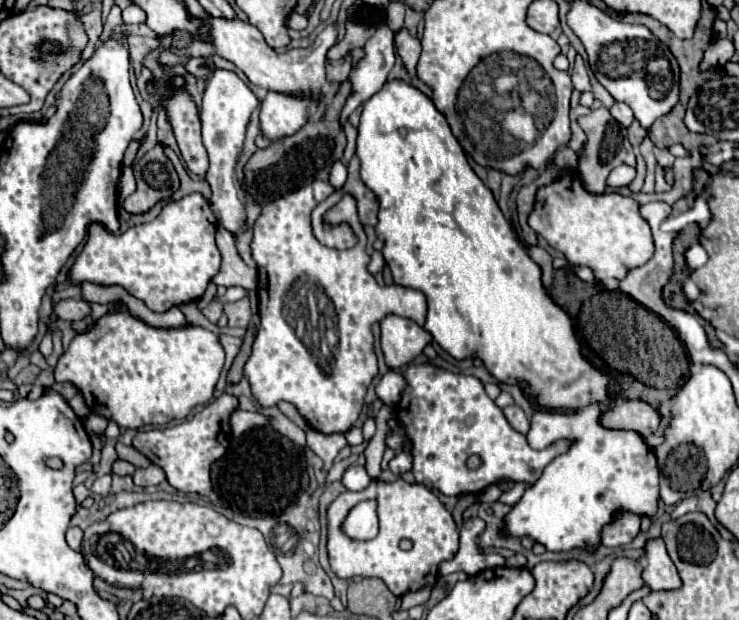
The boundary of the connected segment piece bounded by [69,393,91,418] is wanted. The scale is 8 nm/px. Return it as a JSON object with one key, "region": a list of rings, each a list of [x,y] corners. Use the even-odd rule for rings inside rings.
{"region":[[[80,393],[69,401],[69,405],[79,418],[84,418],[91,412]]]}

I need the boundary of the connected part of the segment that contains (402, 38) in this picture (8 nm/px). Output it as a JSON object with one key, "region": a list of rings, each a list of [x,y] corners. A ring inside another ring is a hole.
{"region":[[[401,29],[395,35],[395,43],[397,43],[397,53],[403,59],[409,75],[415,75],[415,65],[417,65],[419,55],[421,55],[421,41],[411,37],[405,29]]]}

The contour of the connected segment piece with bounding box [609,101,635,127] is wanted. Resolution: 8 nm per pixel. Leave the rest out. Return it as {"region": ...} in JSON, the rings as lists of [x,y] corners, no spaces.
{"region":[[[615,101],[613,103],[613,107],[609,109],[611,111],[611,115],[623,125],[623,127],[629,127],[631,125],[631,121],[635,119],[633,117],[633,111],[631,111],[631,107],[629,105],[625,105],[625,103],[619,103],[619,101]]]}

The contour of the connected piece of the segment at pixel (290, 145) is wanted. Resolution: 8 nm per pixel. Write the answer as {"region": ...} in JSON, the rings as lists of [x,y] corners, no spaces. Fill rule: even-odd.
{"region":[[[343,81],[343,87],[339,95],[335,97],[335,101],[329,105],[325,119],[307,123],[299,133],[295,133],[295,137],[285,137],[283,141],[275,141],[267,149],[255,151],[251,155],[251,159],[243,167],[243,173],[245,173],[243,191],[251,195],[255,203],[263,207],[271,201],[277,201],[283,195],[297,191],[299,175],[301,175],[301,187],[315,179],[321,179],[321,181],[329,179],[329,171],[333,163],[343,157],[343,149],[345,149],[345,133],[339,127],[339,113],[349,95],[349,89],[351,89],[349,81]]]}

